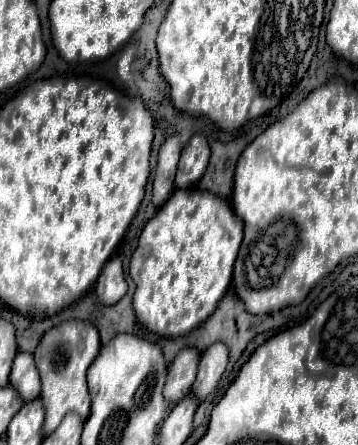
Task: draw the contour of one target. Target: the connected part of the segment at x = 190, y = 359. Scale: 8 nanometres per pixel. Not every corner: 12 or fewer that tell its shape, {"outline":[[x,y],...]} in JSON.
{"outline":[[182,349],[168,367],[164,399],[182,401],[194,383],[200,353]]}

